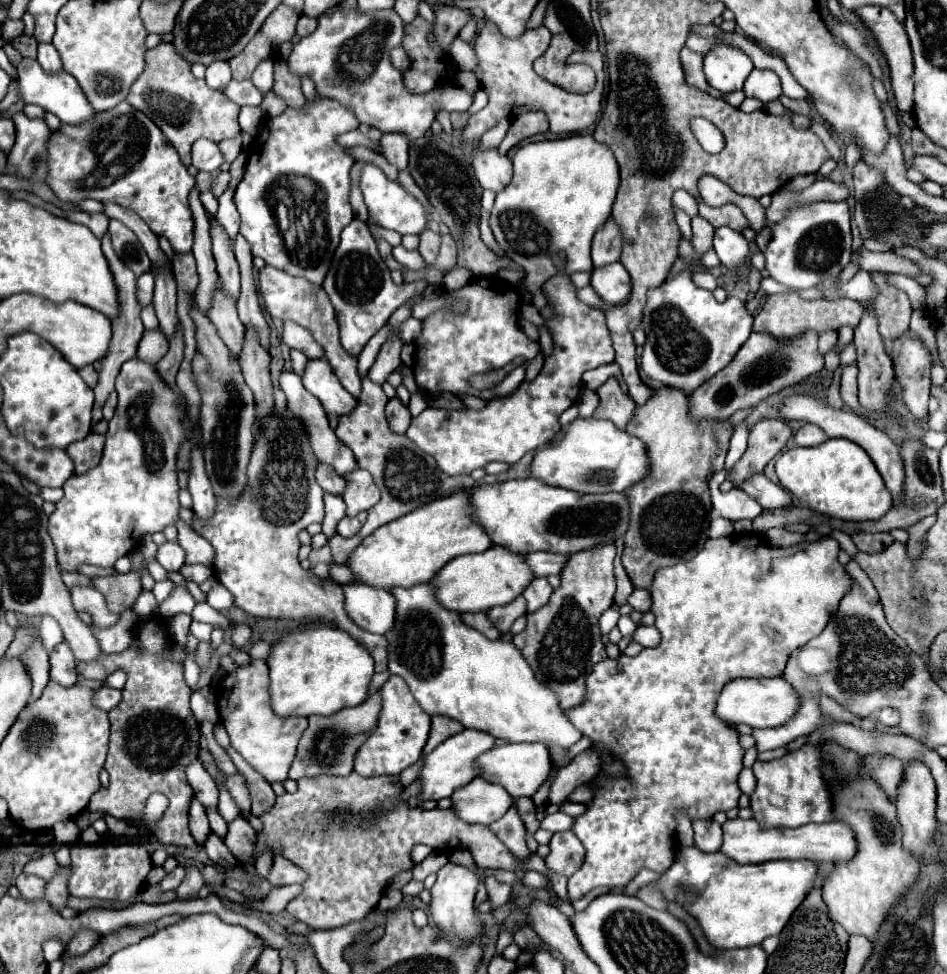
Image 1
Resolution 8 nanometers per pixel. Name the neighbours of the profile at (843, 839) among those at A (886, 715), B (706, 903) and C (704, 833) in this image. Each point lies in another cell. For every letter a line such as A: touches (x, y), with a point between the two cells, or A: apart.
A: apart
B: touches (765, 861)
C: touches (722, 837)

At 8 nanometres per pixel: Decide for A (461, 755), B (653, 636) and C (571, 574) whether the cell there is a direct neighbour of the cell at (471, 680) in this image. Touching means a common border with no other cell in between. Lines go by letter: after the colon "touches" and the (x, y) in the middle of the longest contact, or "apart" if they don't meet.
A: touches (481, 731)
B: apart
C: touches (538, 679)

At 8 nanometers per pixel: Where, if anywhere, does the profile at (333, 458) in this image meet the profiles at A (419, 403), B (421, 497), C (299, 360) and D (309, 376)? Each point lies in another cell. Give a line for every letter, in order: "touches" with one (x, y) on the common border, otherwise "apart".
A: apart
B: touches (341, 441)
C: touches (294, 371)
D: touches (314, 396)

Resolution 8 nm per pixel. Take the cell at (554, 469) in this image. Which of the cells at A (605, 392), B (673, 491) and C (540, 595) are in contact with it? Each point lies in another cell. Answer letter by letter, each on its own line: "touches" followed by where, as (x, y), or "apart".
A: touches (611, 422)
B: touches (646, 455)
C: apart

